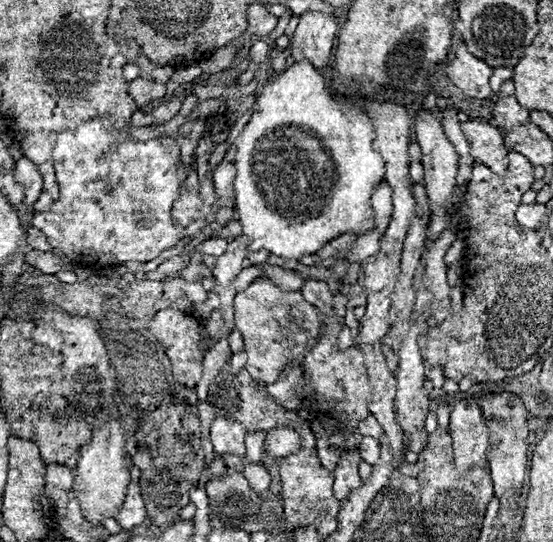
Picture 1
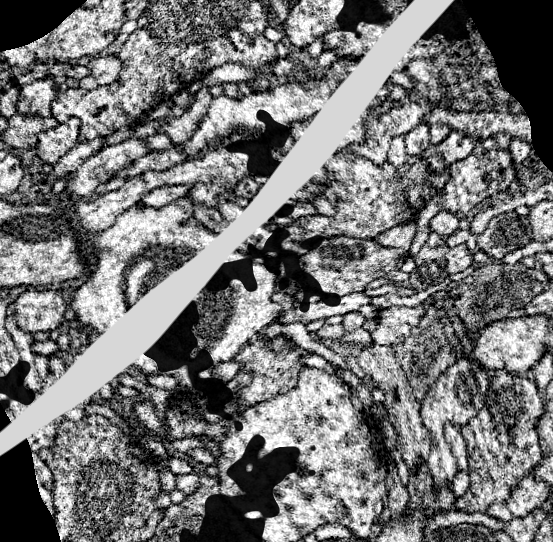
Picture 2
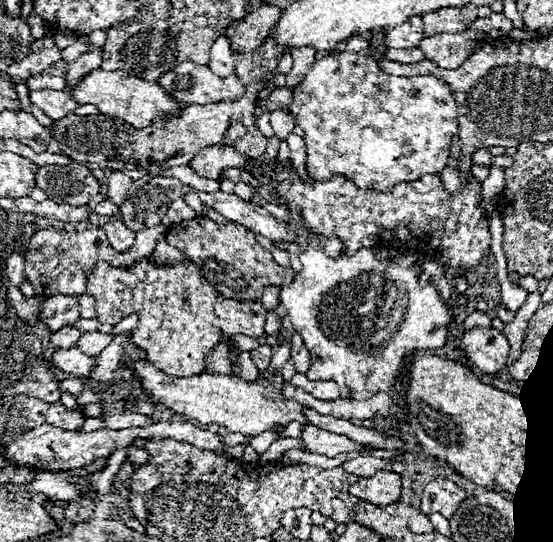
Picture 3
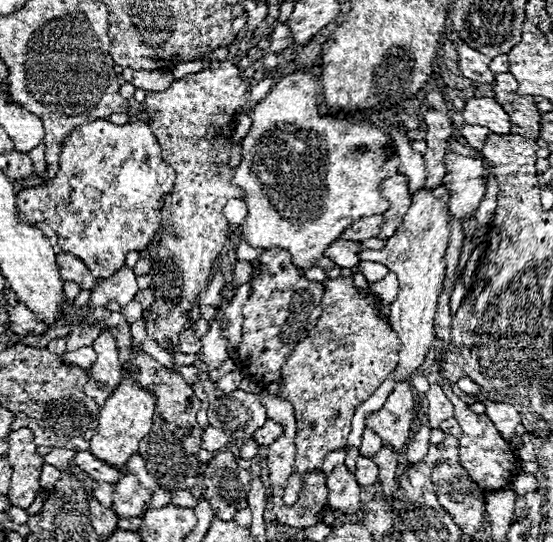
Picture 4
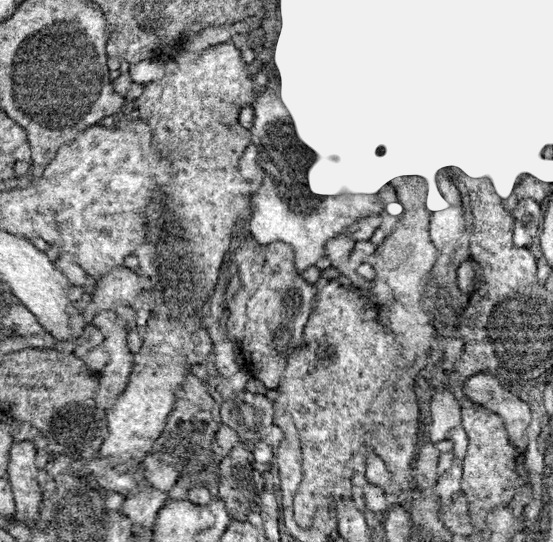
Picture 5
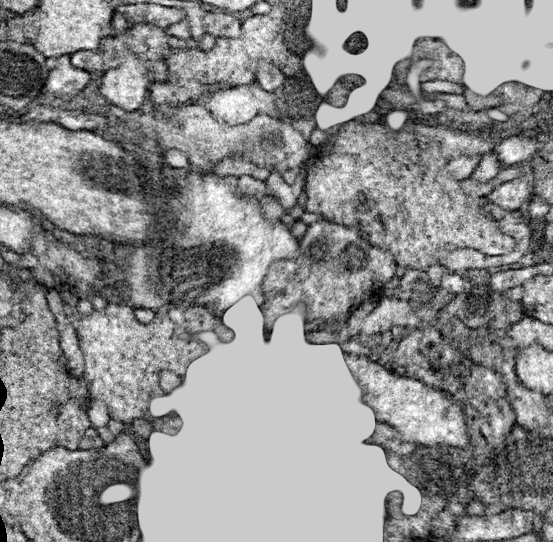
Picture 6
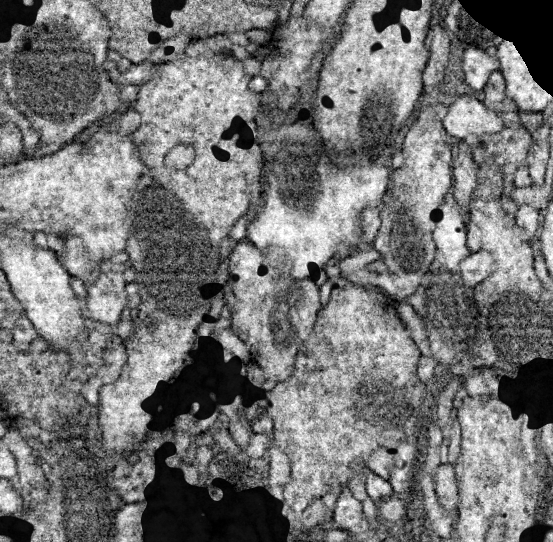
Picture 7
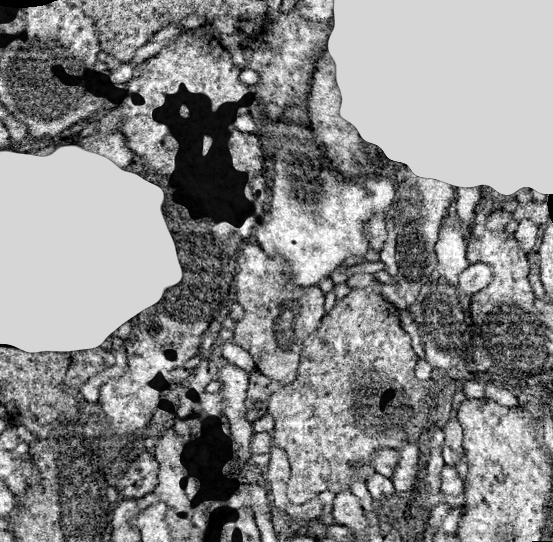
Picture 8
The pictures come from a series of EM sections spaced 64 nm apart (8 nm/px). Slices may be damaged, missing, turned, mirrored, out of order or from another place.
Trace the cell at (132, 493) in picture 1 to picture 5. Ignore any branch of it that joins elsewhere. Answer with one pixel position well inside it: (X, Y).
(142, 505)

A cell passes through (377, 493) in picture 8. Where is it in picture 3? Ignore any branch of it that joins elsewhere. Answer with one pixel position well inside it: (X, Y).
(67, 337)

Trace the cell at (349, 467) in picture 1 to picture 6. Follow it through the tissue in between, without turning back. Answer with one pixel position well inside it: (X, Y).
(511, 195)

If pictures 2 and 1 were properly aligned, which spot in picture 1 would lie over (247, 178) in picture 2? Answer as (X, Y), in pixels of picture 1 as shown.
(366, 297)

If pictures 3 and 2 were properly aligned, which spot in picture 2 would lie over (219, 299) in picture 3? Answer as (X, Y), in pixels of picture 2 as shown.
(339, 233)

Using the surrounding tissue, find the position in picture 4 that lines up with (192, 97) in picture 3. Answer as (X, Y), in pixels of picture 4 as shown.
(115, 382)

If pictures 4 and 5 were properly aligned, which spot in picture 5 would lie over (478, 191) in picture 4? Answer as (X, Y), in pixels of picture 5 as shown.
(453, 222)

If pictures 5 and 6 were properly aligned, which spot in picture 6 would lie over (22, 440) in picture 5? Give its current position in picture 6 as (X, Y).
(455, 527)

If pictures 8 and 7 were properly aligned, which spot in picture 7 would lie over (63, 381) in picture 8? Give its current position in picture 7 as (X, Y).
(63, 384)

